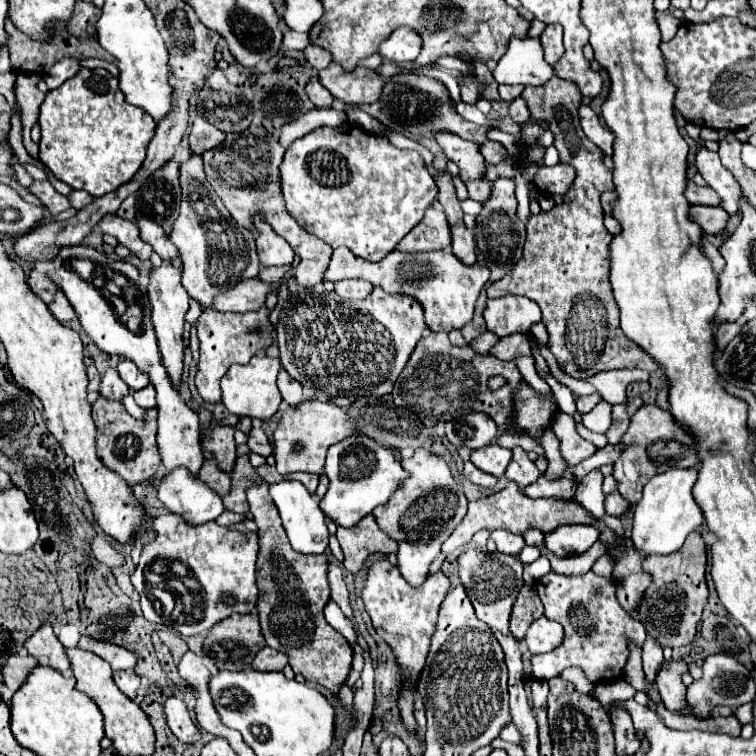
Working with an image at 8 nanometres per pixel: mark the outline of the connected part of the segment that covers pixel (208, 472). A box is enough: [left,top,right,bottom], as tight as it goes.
[199,459,231,495]

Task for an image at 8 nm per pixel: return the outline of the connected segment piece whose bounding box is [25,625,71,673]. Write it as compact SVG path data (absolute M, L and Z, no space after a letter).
M43 625L35 635L31 635L27 641L25 641L25 649L41 663L41 665L49 665L57 671L67 671L71 665L69 665L69 659L65 655L65 649L63 645L59 643L59 639L55 637L51 625Z

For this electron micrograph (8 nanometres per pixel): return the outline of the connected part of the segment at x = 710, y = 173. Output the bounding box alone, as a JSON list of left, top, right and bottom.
[695,147,743,215]

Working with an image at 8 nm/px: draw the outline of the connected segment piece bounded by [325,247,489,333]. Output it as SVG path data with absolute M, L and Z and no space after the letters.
M339 247L333 253L331 265L325 273L325 279L365 279L389 293L405 293L415 297L425 309L425 321L431 331L453 331L461 329L465 323L473 319L475 301L483 283L489 279L489 269L485 265L465 265L451 253L451 249L431 251L431 253L415 253L405 255L401 251L389 253L385 259L371 263L357 255L353 255L347 247Z

